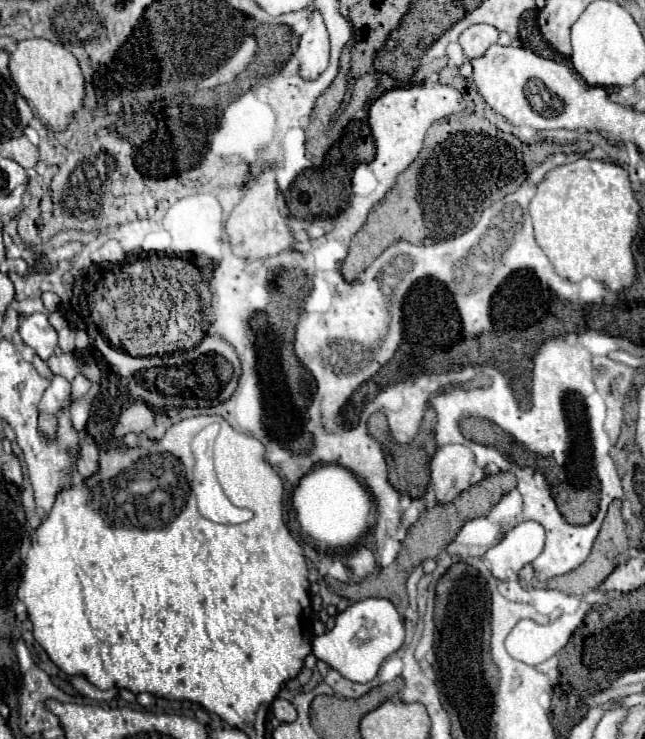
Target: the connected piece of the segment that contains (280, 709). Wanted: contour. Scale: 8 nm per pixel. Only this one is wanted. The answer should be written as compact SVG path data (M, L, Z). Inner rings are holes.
M275 698L275 702L271 704L271 710L279 722L295 722L295 718L297 718L293 704L287 700L281 700L281 698Z

